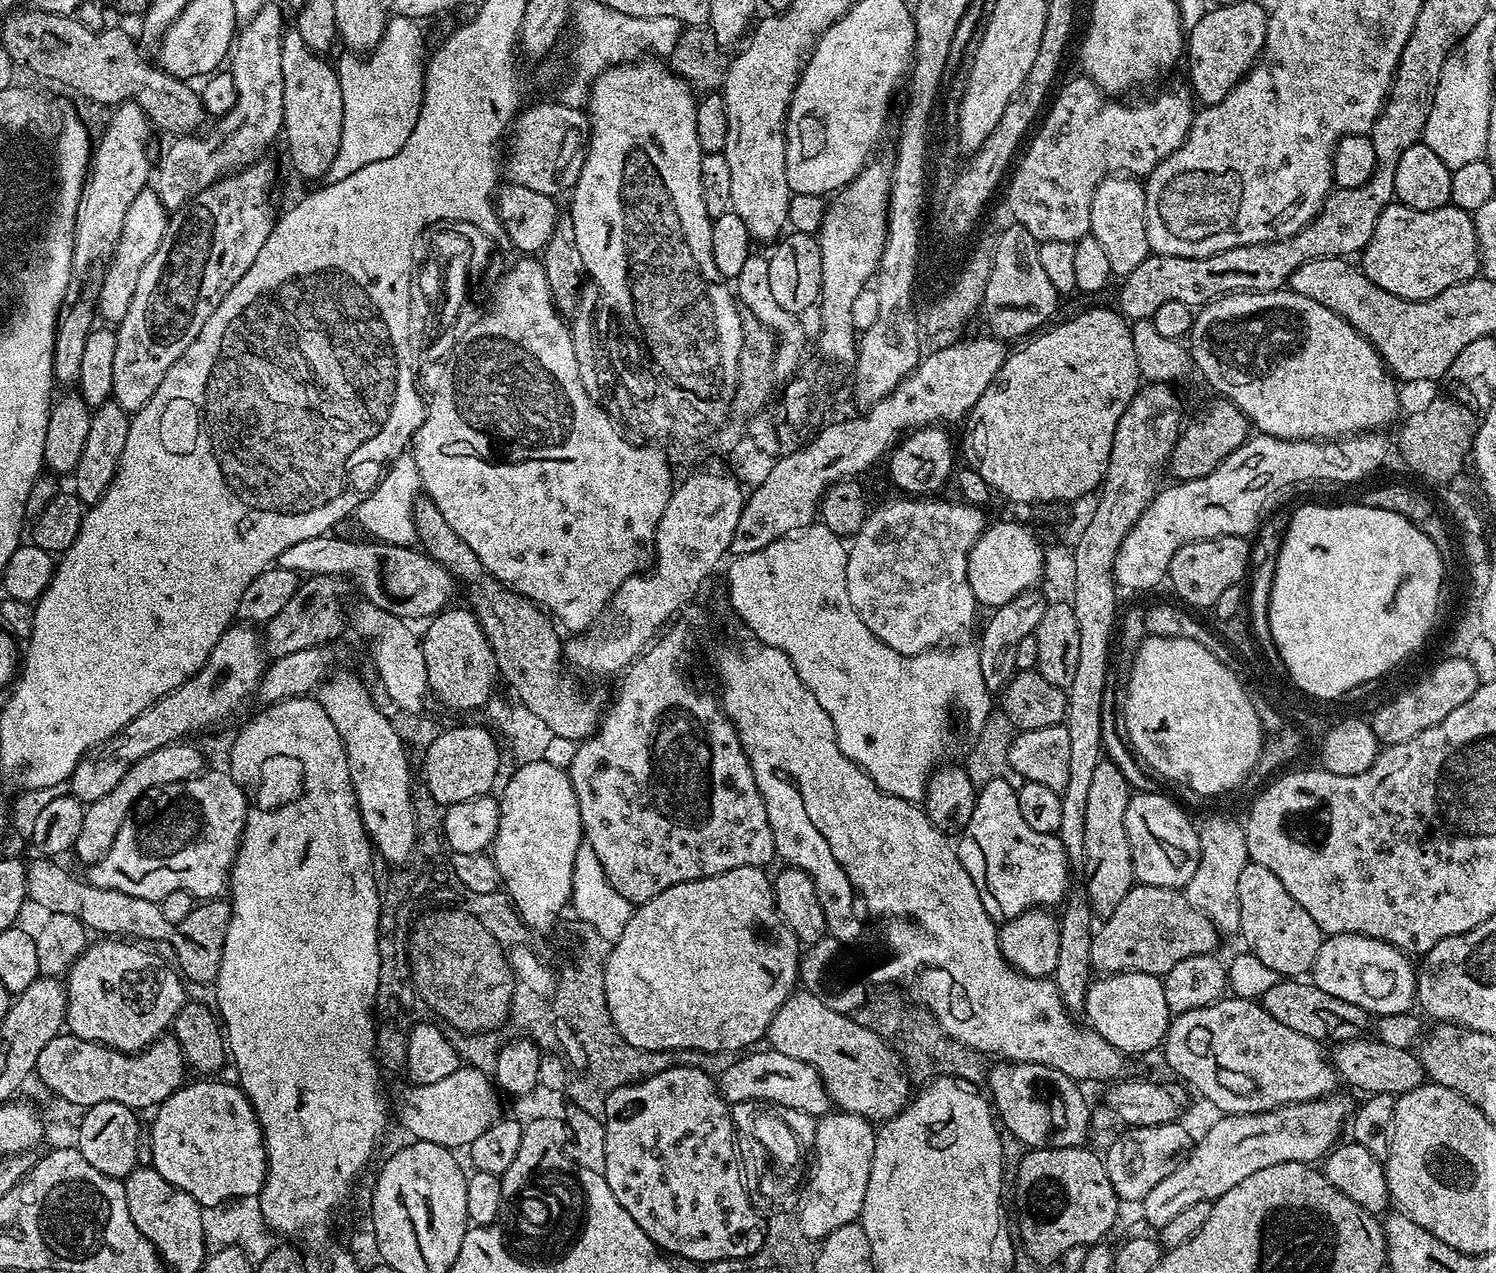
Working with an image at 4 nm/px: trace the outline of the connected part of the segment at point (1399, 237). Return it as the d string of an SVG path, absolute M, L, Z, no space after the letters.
M1399 202L1388 204L1378 218L1378 226L1374 226L1374 234L1364 248L1362 259L1362 271L1374 286L1382 286L1382 290L1407 300L1434 298L1442 294L1442 290L1450 290L1450 286L1471 280L1480 272L1480 243L1473 213L1451 202L1438 210L1414 210Z

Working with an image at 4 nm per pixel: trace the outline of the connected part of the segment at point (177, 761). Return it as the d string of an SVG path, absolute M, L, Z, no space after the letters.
M192 742L167 744L150 754L146 754L146 758L140 758L138 762L134 762L134 766L130 766L130 770L126 772L122 782L118 782L118 786L114 786L114 790L110 790L110 794L105 794L103 798L98 798L94 803L85 807L82 831L78 833L76 839L74 856L85 860L85 865L88 866L101 860L106 854L106 850L110 850L122 822L127 820L137 802L147 796L152 788L158 788L161 784L169 784L170 782L189 780L200 775L201 772L205 771L205 768L204 756L192 745Z

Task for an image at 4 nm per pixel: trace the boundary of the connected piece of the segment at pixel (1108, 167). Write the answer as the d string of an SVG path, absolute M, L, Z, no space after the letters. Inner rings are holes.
M1077 75L1077 80L1072 80L1060 93L1055 93L1050 107L1043 113L1026 151L1019 157L1014 171L1011 173L1008 184L1008 208L1012 211L1011 219L1026 230L1030 230L1031 239L1036 242L1062 242L1075 244L1083 236L1092 231L1090 226L1090 202L1094 202L1094 190L1098 190L1100 183L1107 176L1113 174L1127 174L1137 178L1146 178L1158 165L1186 138L1196 117L1197 109L1192 108L1194 97L1192 89L1187 83L1168 84L1157 96L1127 108L1119 104L1119 99L1113 98L1109 93L1103 92L1087 76Z

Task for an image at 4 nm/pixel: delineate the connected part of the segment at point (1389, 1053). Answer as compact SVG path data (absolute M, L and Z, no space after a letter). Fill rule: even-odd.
M1361 1038L1358 1040L1342 1040L1330 1052L1330 1063L1336 1069L1339 1079L1344 1080L1352 1088L1364 1092L1360 1094L1390 1094L1399 1096L1425 1083L1424 1068L1415 1051L1398 1046L1386 1046L1378 1038Z

